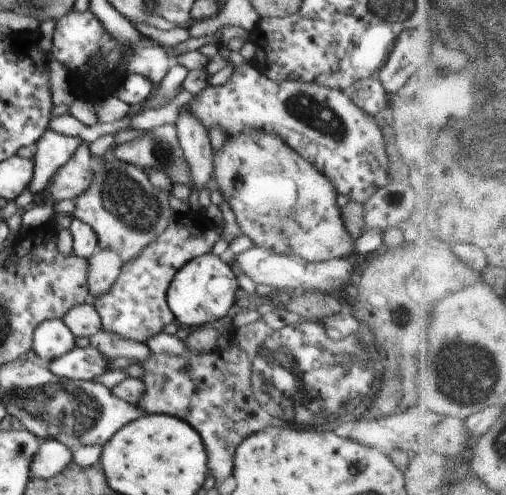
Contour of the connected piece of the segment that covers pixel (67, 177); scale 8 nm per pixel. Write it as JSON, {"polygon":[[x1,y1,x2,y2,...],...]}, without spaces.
{"polygon":[[78,141,71,151,71,156,57,174,52,176,53,180,43,192,45,199,48,192,53,200,76,199,90,187,95,174,91,169,93,156,90,146,86,141]]}

